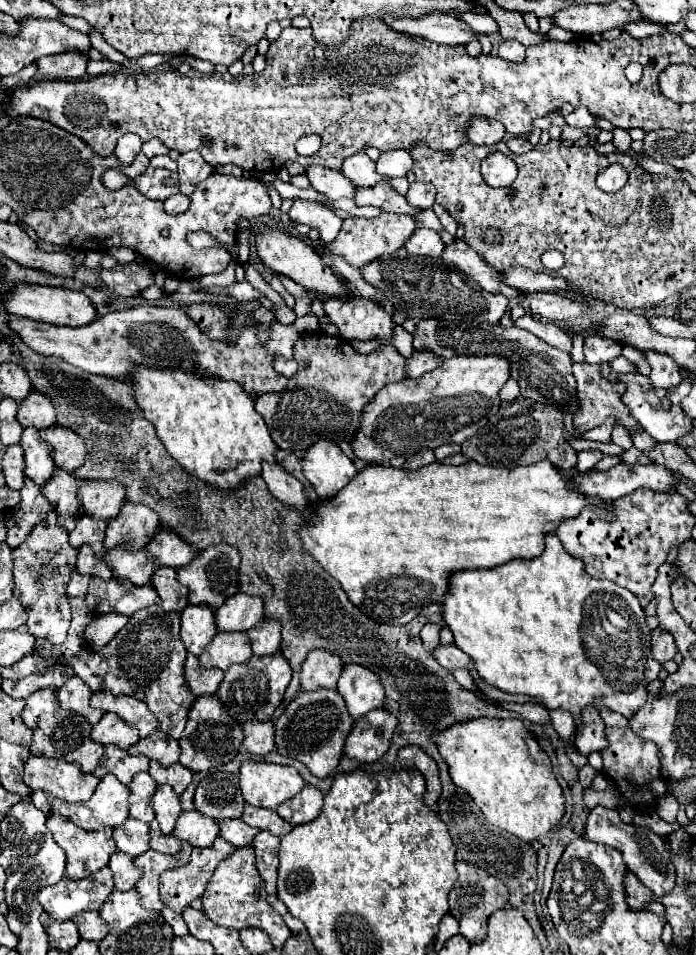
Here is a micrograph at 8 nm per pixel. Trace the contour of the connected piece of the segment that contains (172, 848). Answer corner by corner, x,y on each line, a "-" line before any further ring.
151,822
151,848
161,852
161,854
177,854
181,850
181,842
175,838
175,836
165,836
161,830
159,830
159,822

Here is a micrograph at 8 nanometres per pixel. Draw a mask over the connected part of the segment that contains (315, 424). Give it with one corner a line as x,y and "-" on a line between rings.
311,332
311,334
301,334
301,338
295,342
295,348
293,348
293,350
295,350
295,352
293,352
293,354
295,354
295,362
299,364
295,376
291,376
291,380
289,380
289,382
293,382
293,384
287,386
285,390
281,390
281,392
257,396
257,398
255,398
255,410
263,416
267,428
271,430
271,436
273,436
275,444
277,444
281,450
291,450
291,452
295,452
295,454
305,454
307,448
309,448
311,444
315,444
317,440
321,440
321,438
327,438
327,440
333,440
333,442
335,442
335,438
347,438
347,442
351,442
351,440
353,440
351,434
355,434
355,428
361,424
361,416
363,416
365,404
367,404
385,384
389,384
389,382
399,382
399,380
405,378
405,358
395,350
395,346
393,346
391,342
381,344
381,346
379,346
375,352
371,352
371,354
359,354
359,352
355,352
355,350
349,346
349,342
343,340
343,338
327,336
325,332

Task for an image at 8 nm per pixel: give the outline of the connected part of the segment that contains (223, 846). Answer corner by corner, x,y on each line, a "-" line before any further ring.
217,836
213,846
209,848
193,848
189,864
161,874
159,888
165,906
173,908
175,912
181,912
185,906
189,906
205,892
205,886
213,876
217,864
233,852
235,848
227,844
227,840
223,840
221,836

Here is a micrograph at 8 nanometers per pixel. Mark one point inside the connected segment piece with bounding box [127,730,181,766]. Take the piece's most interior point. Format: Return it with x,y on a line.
166,751

